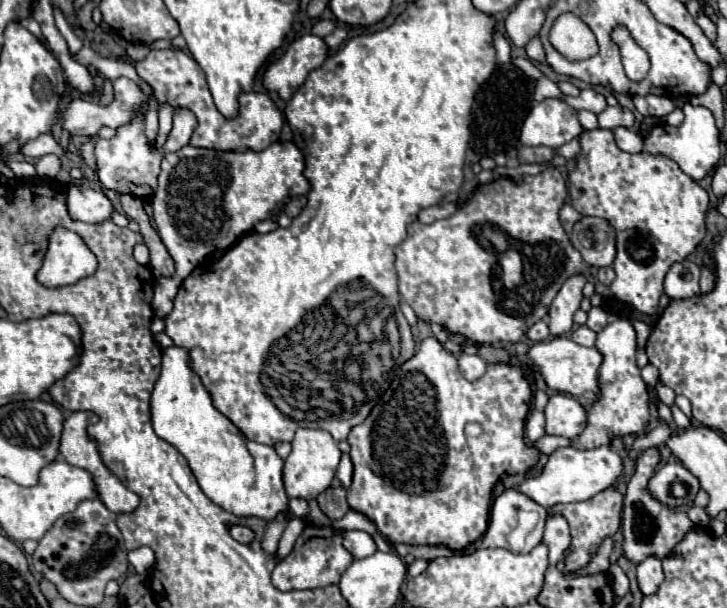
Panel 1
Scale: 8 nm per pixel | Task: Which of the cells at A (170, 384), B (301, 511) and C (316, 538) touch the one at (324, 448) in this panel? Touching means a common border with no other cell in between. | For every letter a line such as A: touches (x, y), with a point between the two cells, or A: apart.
A: touches (283, 480)
B: touches (299, 498)
C: apart

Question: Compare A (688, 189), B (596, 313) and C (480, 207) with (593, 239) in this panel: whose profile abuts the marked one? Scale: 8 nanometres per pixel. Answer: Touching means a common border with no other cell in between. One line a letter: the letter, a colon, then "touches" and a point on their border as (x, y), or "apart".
A: touches (614, 232)
B: apart
C: touches (578, 252)

